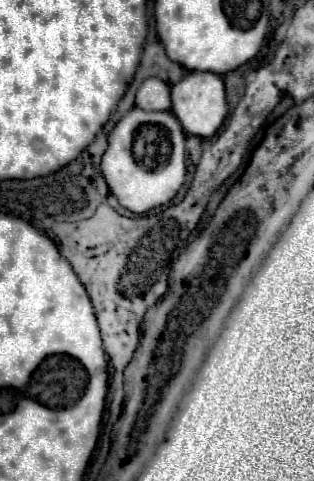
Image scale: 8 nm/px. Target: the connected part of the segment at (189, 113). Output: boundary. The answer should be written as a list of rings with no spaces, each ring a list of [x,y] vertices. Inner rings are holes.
[[[190,72],[184,80],[172,86],[172,112],[180,120],[186,134],[194,134],[200,138],[214,136],[228,116],[222,78],[214,72]]]

